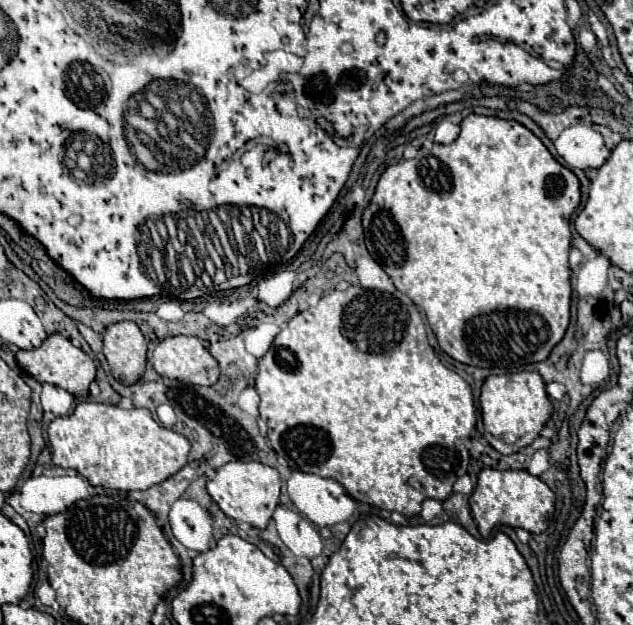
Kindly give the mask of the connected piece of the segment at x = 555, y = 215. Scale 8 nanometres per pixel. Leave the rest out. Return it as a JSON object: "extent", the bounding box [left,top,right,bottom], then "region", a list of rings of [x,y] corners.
{"extent":[362,113,580,369],"region":[[[470,113],[460,123],[460,135],[450,145],[434,143],[430,149],[422,147],[418,157],[400,161],[388,167],[376,187],[376,193],[362,215],[366,247],[372,259],[390,275],[396,289],[408,295],[418,307],[424,309],[426,319],[438,337],[440,347],[456,361],[476,367],[502,367],[502,369],[518,369],[528,363],[544,361],[550,351],[562,341],[566,327],[570,323],[570,301],[572,301],[572,285],[570,285],[570,247],[572,247],[572,231],[570,217],[580,205],[580,181],[578,177],[564,165],[560,165],[546,145],[524,125],[512,119],[486,117]]]}

